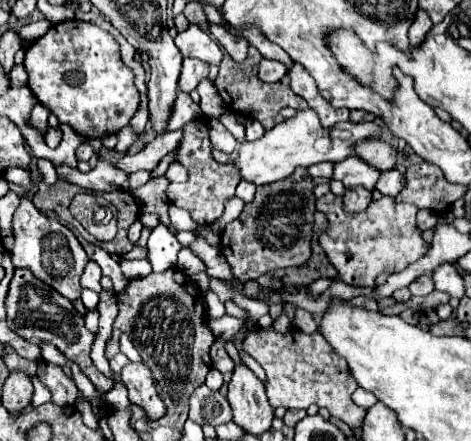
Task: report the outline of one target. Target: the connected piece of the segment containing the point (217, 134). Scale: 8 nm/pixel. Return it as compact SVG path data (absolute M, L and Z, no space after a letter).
M210 120L210 140L212 140L212 146L226 152L228 156L236 152L238 148L238 142L234 140L234 136L220 124L220 120Z

